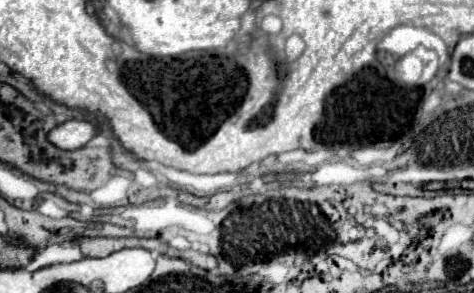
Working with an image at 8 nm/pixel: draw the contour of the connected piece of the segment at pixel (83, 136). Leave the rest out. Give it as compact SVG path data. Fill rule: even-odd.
M73 119L73 121L67 121L63 125L53 127L47 133L47 141L51 141L51 145L55 145L57 149L73 151L73 149L83 147L95 133L97 131L95 131L95 127L91 123Z

